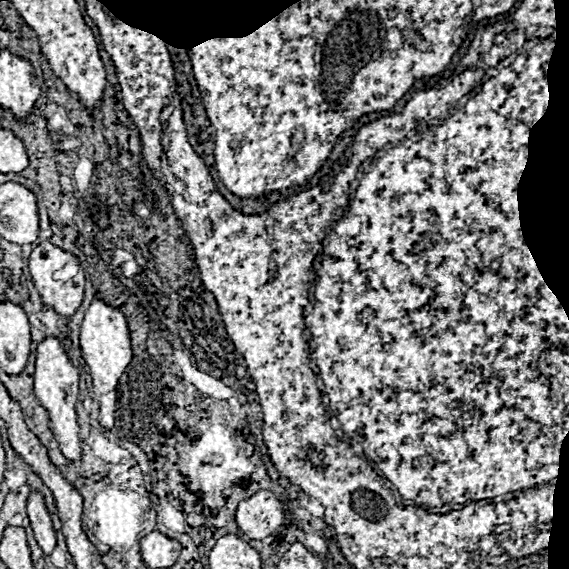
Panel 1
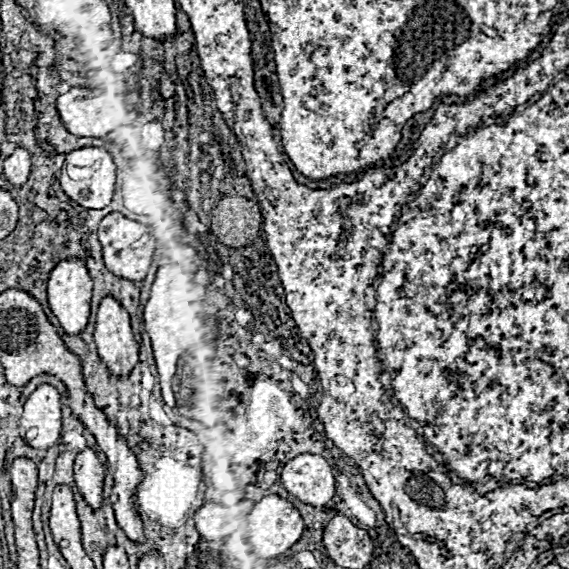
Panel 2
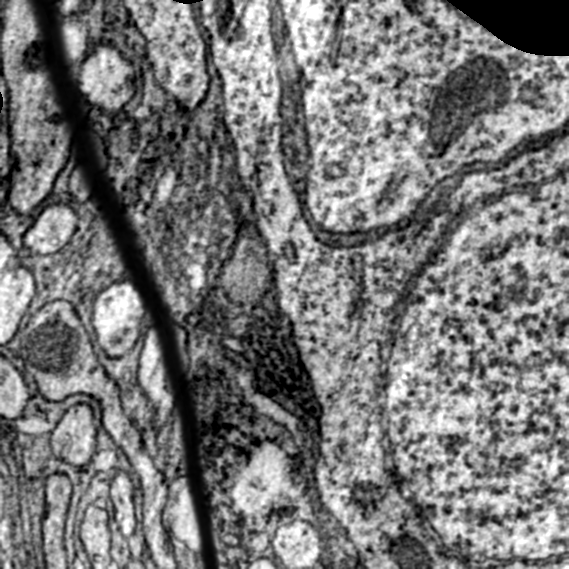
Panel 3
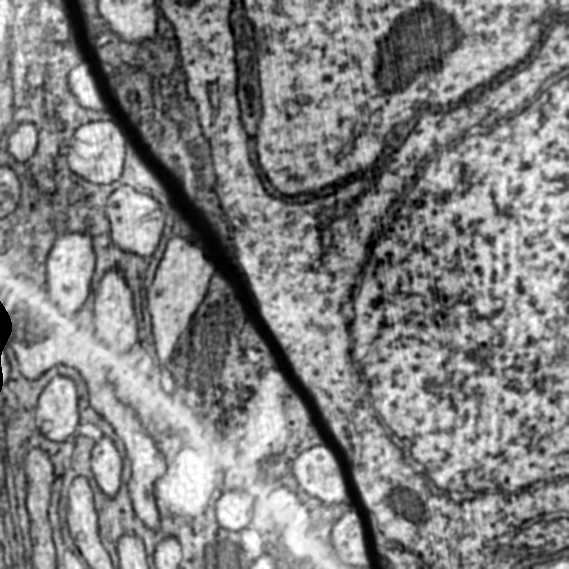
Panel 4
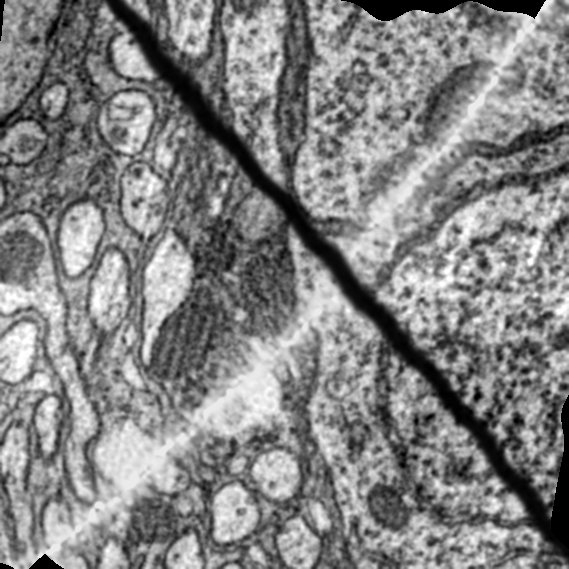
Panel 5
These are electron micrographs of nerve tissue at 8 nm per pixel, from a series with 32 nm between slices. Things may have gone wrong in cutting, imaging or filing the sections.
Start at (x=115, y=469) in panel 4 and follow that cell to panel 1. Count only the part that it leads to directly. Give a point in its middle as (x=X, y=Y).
(x=37, y=514)

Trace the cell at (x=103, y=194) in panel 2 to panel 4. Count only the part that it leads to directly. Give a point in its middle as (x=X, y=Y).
(x=98, y=148)

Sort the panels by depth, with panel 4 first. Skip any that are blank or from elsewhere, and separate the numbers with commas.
4, 2, 5, 3, 1

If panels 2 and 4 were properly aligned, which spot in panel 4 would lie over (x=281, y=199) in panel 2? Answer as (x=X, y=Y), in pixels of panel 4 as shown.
(x=251, y=213)

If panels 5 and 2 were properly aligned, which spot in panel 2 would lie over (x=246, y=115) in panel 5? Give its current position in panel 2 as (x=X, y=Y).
(x=226, y=90)

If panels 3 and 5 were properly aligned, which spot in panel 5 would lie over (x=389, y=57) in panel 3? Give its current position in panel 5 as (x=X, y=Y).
(x=400, y=41)

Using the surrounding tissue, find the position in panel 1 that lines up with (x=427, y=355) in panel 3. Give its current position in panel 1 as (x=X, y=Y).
(x=352, y=312)

